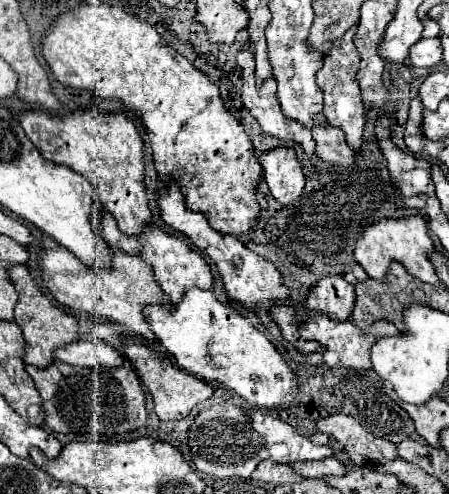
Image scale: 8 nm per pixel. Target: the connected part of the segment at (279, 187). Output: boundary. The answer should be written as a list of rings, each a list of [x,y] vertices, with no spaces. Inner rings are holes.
[[[279,146],[263,152],[259,156],[259,164],[263,166],[263,178],[275,200],[287,206],[299,198],[305,186],[305,176],[291,146]]]

